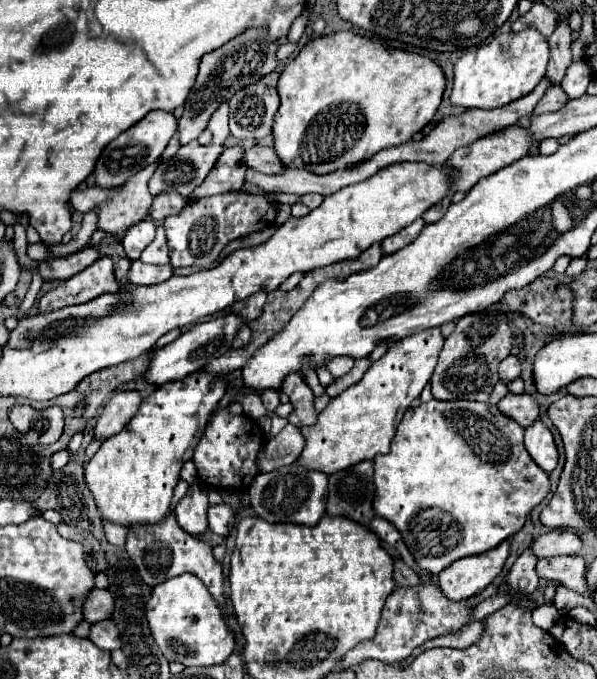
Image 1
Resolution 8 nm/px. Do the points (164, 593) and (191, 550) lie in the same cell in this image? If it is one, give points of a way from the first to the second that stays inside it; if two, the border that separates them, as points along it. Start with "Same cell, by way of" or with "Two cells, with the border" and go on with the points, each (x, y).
Two cells, with the border (152, 589), (166, 582), (166, 579), (186, 573), (194, 574), (203, 581), (203, 584), (210, 590), (212, 597), (223, 608)

